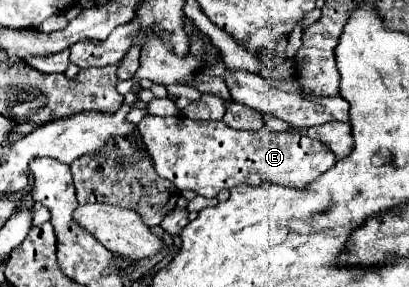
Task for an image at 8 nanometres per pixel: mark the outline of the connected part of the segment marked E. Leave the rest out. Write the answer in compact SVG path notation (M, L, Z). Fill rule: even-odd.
M145 115L137 125L139 137L153 157L159 177L171 181L179 191L191 189L203 197L215 197L219 189L231 189L241 183L259 185L265 181L305 187L321 175L321 167L333 167L337 157L325 143L301 135L295 128L275 132L269 127L257 131L235 131L223 121L191 121L185 115L155 117Z

